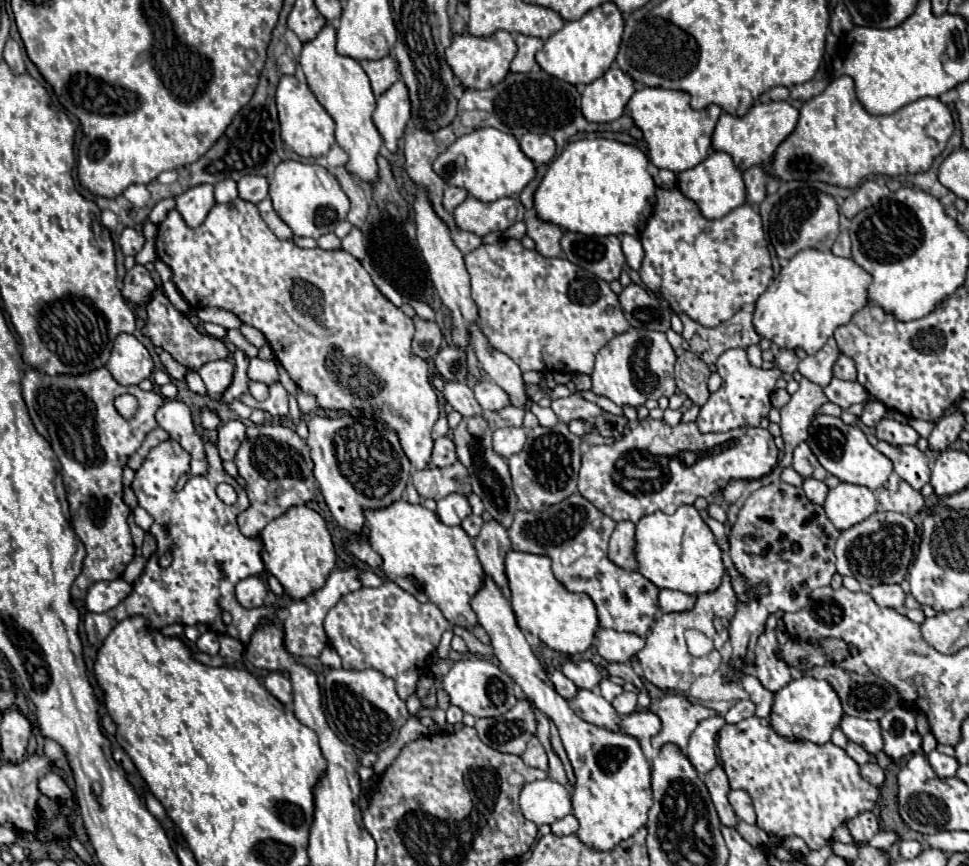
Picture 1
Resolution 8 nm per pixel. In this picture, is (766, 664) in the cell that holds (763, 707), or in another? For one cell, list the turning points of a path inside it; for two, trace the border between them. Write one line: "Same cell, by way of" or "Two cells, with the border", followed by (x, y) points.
Two cells, with the border (752, 672), (755, 674), (755, 677), (757, 677), (757, 679), (761, 681), (761, 683), (767, 689), (769, 689), (770, 692), (773, 692), (774, 694)

